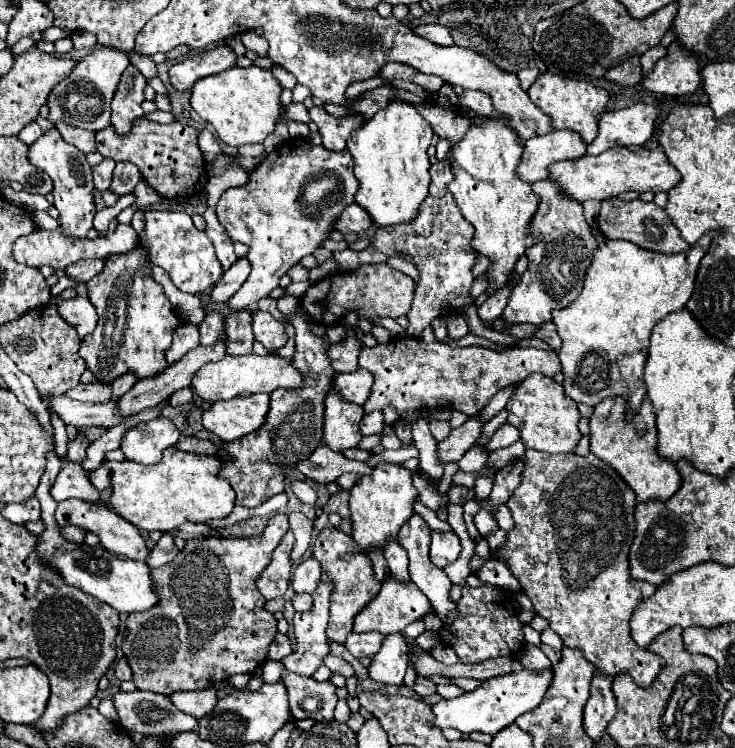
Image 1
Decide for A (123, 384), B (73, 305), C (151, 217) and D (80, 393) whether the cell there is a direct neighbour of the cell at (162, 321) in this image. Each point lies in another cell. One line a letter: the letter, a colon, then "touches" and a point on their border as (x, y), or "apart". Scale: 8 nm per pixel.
A: touches (123, 374)
B: touches (97, 317)
C: touches (146, 252)
D: touches (102, 382)

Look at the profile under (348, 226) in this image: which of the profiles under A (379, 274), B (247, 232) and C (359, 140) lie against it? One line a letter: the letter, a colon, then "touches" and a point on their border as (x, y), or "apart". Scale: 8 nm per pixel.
A: apart
B: touches (341, 212)
C: touches (365, 211)

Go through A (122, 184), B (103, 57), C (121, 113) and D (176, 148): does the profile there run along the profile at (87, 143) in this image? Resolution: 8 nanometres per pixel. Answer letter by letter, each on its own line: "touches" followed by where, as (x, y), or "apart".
A: apart
B: touches (75, 125)
C: apart
D: touches (95, 142)

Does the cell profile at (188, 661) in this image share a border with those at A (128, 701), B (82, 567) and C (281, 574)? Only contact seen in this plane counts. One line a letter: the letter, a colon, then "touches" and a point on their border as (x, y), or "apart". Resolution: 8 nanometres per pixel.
A: touches (153, 691)
B: touches (156, 593)
C: touches (268, 566)

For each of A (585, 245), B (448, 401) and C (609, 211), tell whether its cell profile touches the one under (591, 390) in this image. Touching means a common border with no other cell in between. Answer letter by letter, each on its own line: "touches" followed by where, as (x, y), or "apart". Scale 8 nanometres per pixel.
A: touches (581, 287)
B: touches (559, 361)
C: touches (646, 249)

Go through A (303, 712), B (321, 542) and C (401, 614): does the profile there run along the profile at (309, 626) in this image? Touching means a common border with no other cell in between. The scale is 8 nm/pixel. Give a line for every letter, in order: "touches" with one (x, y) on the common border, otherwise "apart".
A: touches (297, 673)
B: touches (330, 598)
C: apart

